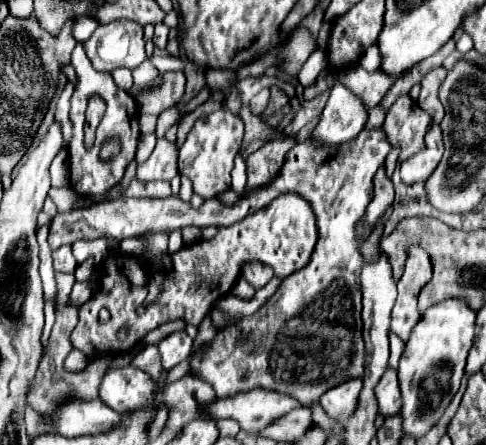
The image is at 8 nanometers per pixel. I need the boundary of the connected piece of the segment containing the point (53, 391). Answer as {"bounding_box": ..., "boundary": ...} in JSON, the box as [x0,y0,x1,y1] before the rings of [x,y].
{"bounding_box":[28,273,114,414],"boundary":[[[58,273],[56,274],[57,292],[55,295],[56,304],[56,322],[54,322],[54,328],[50,332],[50,338],[48,338],[48,346],[44,348],[44,354],[42,354],[42,360],[38,364],[38,372],[36,372],[36,380],[32,384],[32,392],[28,394],[28,406],[34,408],[36,412],[40,414],[48,414],[52,412],[52,408],[58,406],[58,402],[62,402],[62,398],[68,398],[68,396],[80,396],[80,398],[98,398],[98,386],[100,386],[100,380],[102,376],[108,372],[108,366],[110,366],[110,356],[108,354],[114,354],[114,352],[104,352],[104,356],[98,356],[94,360],[90,360],[86,366],[86,370],[82,372],[68,372],[64,368],[64,360],[66,356],[70,354],[70,334],[72,334],[72,328],[76,326],[76,308],[74,304],[70,304],[70,292],[74,283],[76,282],[74,274]]]}

